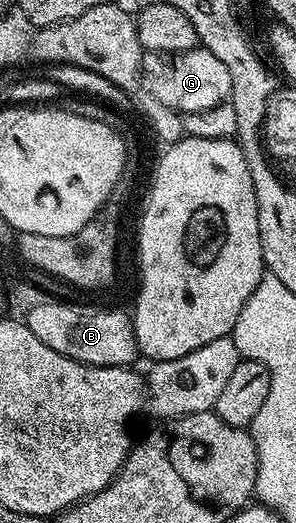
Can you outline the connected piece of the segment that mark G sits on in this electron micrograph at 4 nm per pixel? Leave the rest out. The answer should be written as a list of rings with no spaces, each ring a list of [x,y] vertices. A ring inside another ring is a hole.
[[[204,49],[179,51],[172,58],[166,57],[161,53],[153,53],[144,60],[143,67],[148,74],[149,71],[153,74],[152,98],[157,99],[160,103],[167,105],[178,113],[209,111],[213,107],[218,107],[221,103],[226,102],[233,93],[233,82],[231,81],[231,73],[227,69],[227,65],[223,65],[223,61],[219,61],[219,57],[215,57],[215,53]]]

